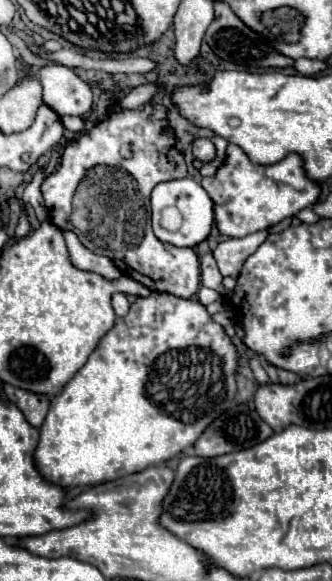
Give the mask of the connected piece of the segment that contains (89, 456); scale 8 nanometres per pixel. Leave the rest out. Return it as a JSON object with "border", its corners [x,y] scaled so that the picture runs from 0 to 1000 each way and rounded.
{"border":[[[488,503],[416,513],[392,527],[392,537],[355,547],[343,565],[319,571],[295,599],[199,668],[157,685],[102,775],[114,816],[181,840],[235,840],[355,826],[524,788],[572,771],[614,737],[693,699],[711,678],[711,630],[717,606],[699,585],[602,520]]]}

